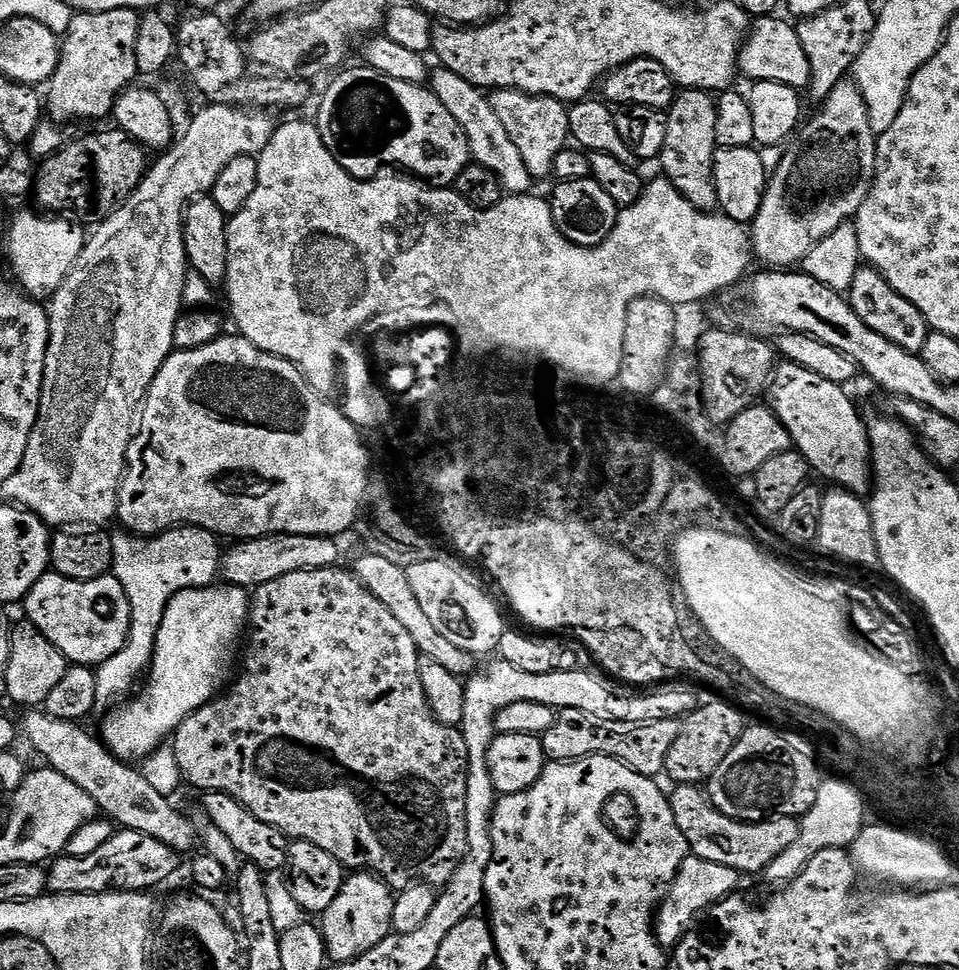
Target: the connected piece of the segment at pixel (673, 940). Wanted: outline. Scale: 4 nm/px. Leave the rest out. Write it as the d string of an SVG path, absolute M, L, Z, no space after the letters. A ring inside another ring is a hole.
M689 854L682 862L670 890L661 900L659 909L654 917L654 935L665 950L676 947L677 942L688 933L719 900L733 895L742 880L741 873L730 866L718 866L718 862L706 862L706 858L698 858Z

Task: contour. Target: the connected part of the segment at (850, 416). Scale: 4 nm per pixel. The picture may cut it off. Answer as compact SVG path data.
M789 362L777 363L771 381L766 389L766 404L772 413L786 426L792 439L792 448L804 455L809 469L816 472L829 485L845 488L848 492L864 498L870 492L870 449L868 447L868 426L865 417L860 417L856 404L847 396L845 385L822 378L814 371Z

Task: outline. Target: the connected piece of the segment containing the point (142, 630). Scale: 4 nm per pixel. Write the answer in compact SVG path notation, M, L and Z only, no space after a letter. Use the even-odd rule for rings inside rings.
M187 526L172 528L159 536L147 538L127 530L120 530L120 533L112 536L112 572L118 582L122 582L126 598L130 598L132 625L126 646L122 646L122 650L118 650L114 658L102 662L95 669L97 709L111 709L137 691L138 685L152 667L154 646L162 618L166 614L166 606L172 601L174 594L187 588L209 587L215 581L212 579L217 579L222 559L220 544L221 541L213 532Z

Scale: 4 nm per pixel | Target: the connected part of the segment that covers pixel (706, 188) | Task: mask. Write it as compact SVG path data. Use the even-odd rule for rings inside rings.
M697 88L681 91L672 107L666 112L666 142L662 145L658 157L658 165L662 171L663 179L668 180L694 206L703 212L711 212L718 205L718 190L714 186L714 154L717 150L716 127L718 126L718 114L716 113L716 100L713 93L700 92Z

